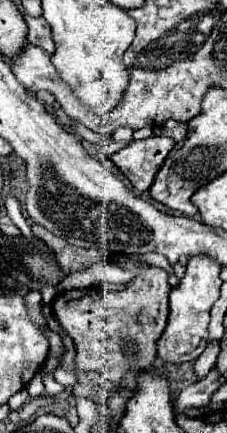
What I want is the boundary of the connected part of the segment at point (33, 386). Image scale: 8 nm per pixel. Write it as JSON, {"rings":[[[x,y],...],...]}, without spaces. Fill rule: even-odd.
{"rings":[[[37,371],[37,375],[33,377],[33,381],[29,381],[27,391],[29,391],[31,397],[41,397],[41,395],[45,393],[45,389],[43,389],[43,381],[41,381],[41,379],[43,379],[43,377],[41,377],[41,371]]]}

